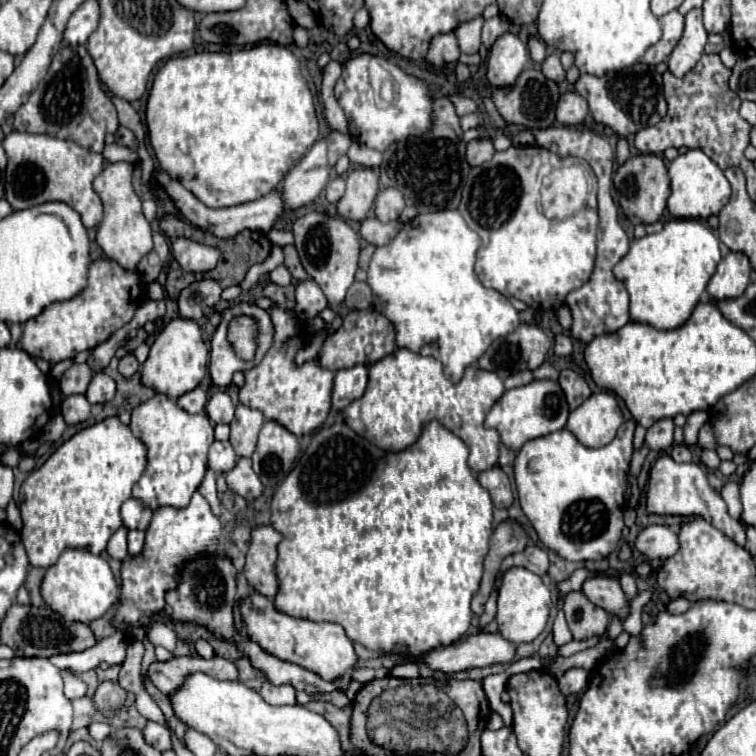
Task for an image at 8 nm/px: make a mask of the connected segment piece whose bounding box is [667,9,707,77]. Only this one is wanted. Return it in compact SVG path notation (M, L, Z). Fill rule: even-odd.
M691 9L685 15L685 31L673 53L669 55L669 71L675 77L683 77L689 73L697 61L701 59L707 43L707 31L703 27L703 13L701 9Z

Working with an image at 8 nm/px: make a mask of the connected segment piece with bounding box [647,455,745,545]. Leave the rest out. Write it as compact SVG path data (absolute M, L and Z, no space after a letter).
M663 455L655 461L649 471L649 489L647 489L647 509L659 515L697 515L709 519L717 529L725 531L739 545L745 545L745 525L727 513L727 505L719 493L715 493L709 483L705 471L697 463L677 463L669 455Z

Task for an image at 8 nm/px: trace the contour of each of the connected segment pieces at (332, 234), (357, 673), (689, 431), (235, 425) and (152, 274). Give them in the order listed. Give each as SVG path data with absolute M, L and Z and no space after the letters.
M307 213L305 217L297 219L293 223L293 235L295 235L295 249L301 257L301 265L307 271L307 275L321 287L321 291L325 291L325 297L331 307L341 305L347 289L355 281L361 249L359 235L343 219L327 217L321 213Z
M353 669L351 673L351 679L357 679L359 683L369 683L373 679L381 679L381 677L387 677L389 671L387 669Z
M695 411L693 415L687 417L687 423L685 423L685 427L683 427L683 431L685 431L685 443L687 443L687 445L695 445L695 443L697 443L697 433L699 433L701 425L703 425L707 419L709 419L709 415L707 415L705 411Z
M237 405L235 419L231 421L231 445L239 457L251 457L255 451L257 435L263 425L263 415L257 409Z
M155 233L153 235L153 241L155 241L155 247L149 255L145 255L139 263L139 275L147 281L147 283L153 283L157 279L157 275L161 273L163 265L167 263L167 257L169 257L169 243L165 239L163 233Z

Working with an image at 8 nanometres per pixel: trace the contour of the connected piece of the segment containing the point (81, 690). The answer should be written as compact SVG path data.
M61 671L61 675L63 675L63 681L65 681L65 697L67 699L81 699L81 697L85 697L85 691L87 691L87 685L85 685L85 681L81 681L75 673L71 673L71 671Z

